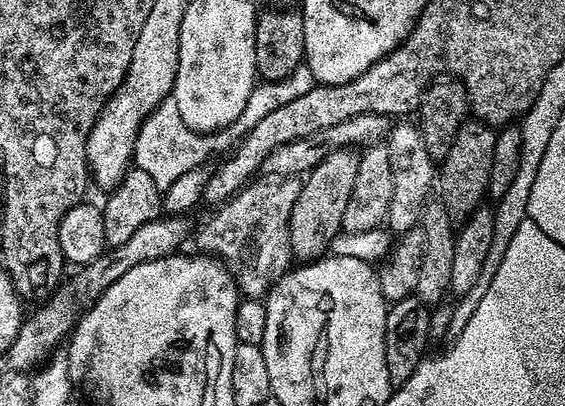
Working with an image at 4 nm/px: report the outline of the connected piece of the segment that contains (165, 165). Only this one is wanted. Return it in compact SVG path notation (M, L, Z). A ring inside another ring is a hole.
M305 64L296 68L287 79L280 82L260 81L252 90L247 104L241 115L227 127L210 134L198 134L183 122L177 102L171 97L165 99L142 124L135 141L135 156L133 159L136 169L148 173L160 190L168 189L182 174L202 167L214 151L228 151L239 144L244 136L261 122L262 117L276 111L283 104L297 100L297 96L305 96L316 86L313 72Z

